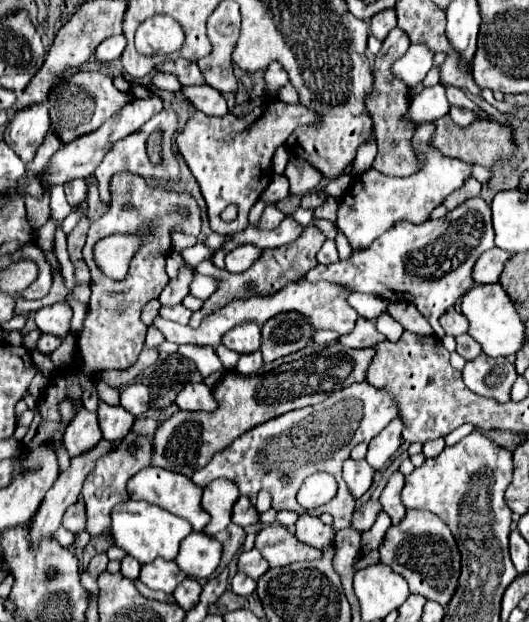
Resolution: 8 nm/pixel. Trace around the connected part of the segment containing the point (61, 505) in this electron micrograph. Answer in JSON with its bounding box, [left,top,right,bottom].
[31,439,113,549]

